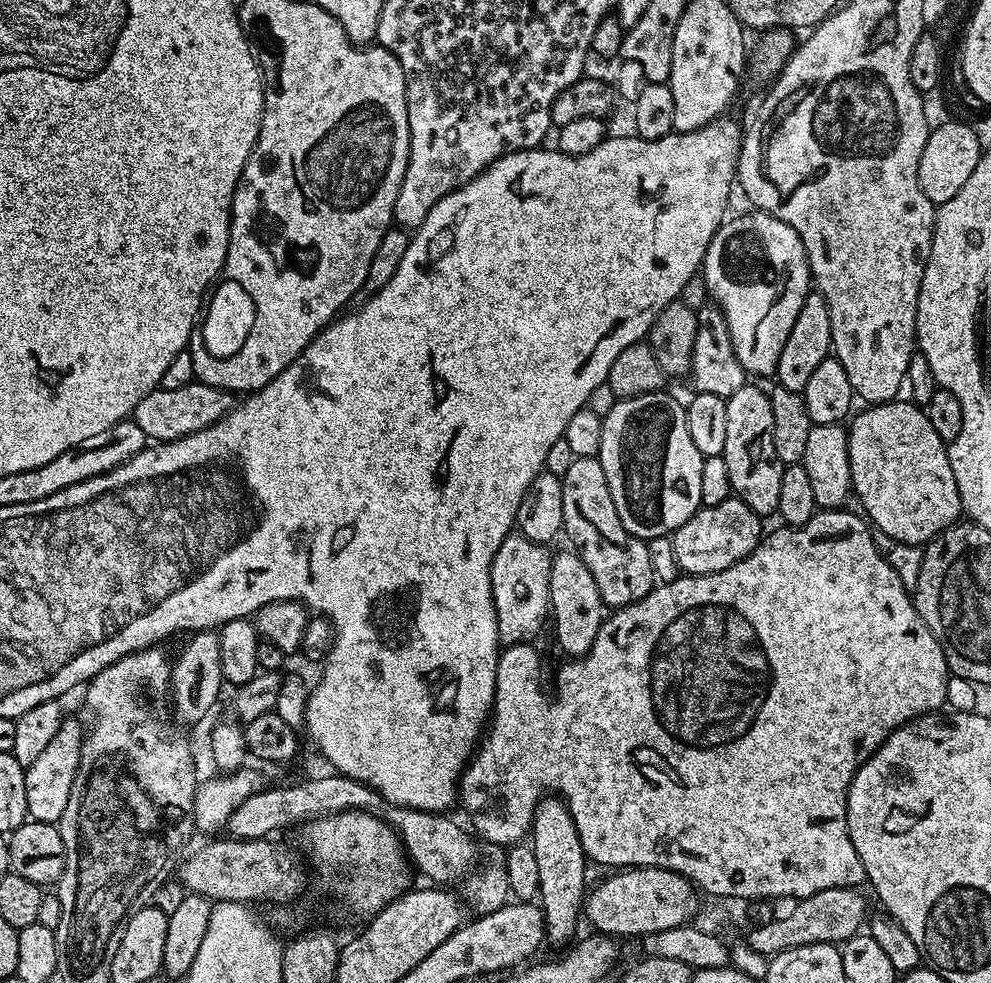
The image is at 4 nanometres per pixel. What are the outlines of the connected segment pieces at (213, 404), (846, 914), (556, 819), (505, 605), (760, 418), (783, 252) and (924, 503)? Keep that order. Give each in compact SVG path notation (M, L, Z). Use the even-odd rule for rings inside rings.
M193 382L186 386L178 386L178 390L166 390L159 387L142 402L138 402L134 419L138 426L148 435L149 441L163 442L186 438L198 430L206 430L214 422L221 420L234 407L234 396L223 388L215 388L209 384Z
M831 888L805 896L795 903L797 905L788 916L774 918L766 926L747 933L746 946L760 954L773 956L802 945L844 943L861 931L860 926L863 922L865 925L868 916L866 902L859 892L856 888Z
M556 794L545 795L532 819L532 860L536 863L536 880L540 883L541 912L544 916L547 943L567 945L581 919L586 899L584 888L584 847L578 838L574 818L568 805ZM570 939L570 940L569 940Z
M509 534L502 542L492 563L492 597L498 618L500 643L527 644L543 628L550 616L548 595L550 594L550 566L553 553L545 545L530 542L530 538Z
M746 382L738 390L734 390L732 396L727 397L727 402L726 446L723 457L726 470L730 470L730 486L735 499L750 506L750 510L754 510L757 516L767 518L776 512L782 474L785 470L785 465L780 463L778 454L774 454L774 414L770 414L768 392L755 388L752 382Z
M752 210L749 213L749 216L736 216L733 220L732 217L725 219L720 225L704 255L702 280L704 276L704 288L712 295L709 296L711 303L726 318L734 354L745 373L771 377L778 366L782 346L786 346L790 330L794 330L798 310L802 310L802 302L809 294L810 273L802 238L798 238L795 230L768 212Z
M897 398L886 404L874 404L865 409L861 416L853 415L846 428L852 492L864 507L863 515L877 529L880 527L889 536L889 541L923 546L941 530L957 523L963 513L947 443L939 437L927 413L921 407L918 409L907 404L904 398Z

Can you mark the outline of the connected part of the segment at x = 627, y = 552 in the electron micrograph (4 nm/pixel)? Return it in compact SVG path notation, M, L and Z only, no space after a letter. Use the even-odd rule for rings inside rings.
M577 456L570 470L560 477L562 482L562 518L564 519L563 535L574 551L586 562L586 570L594 574L594 582L598 582L598 594L602 594L605 605L615 610L627 604L636 604L657 583L654 570L650 566L650 550L647 543L639 540L634 534L622 526L622 518L618 518L618 510L614 510L614 498L610 498L610 486L606 482L606 470L602 470L602 462L595 456Z

